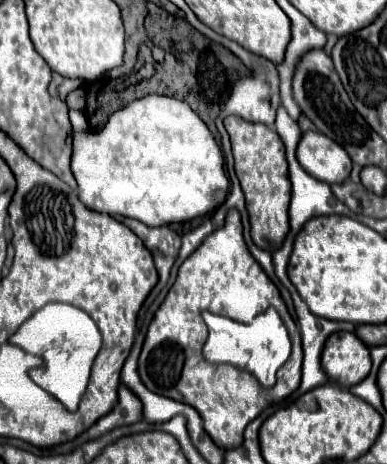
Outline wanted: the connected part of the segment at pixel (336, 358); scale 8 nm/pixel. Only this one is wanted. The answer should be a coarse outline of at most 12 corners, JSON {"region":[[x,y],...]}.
{"region":[[334,333],[322,351],[332,381],[352,387],[370,373],[370,347]]}

